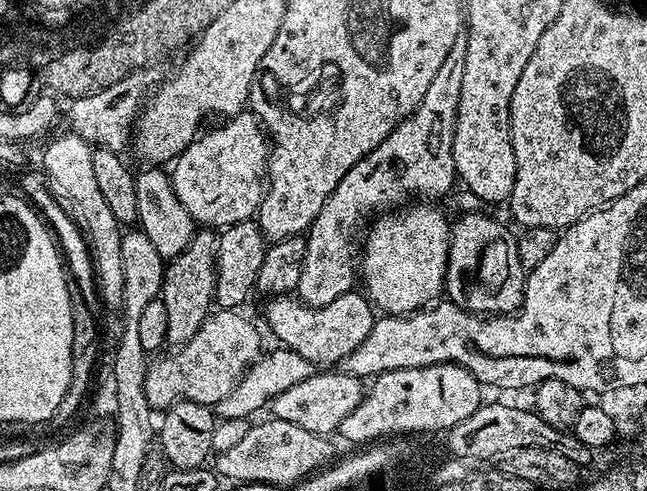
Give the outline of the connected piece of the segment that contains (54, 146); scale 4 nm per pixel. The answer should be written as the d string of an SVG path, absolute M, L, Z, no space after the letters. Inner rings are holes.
M75 134L60 136L48 144L44 152L44 168L42 175L48 185L57 206L70 218L70 222L80 231L84 243L88 245L88 256L92 260L92 270L96 278L99 299L108 304L119 305L122 301L122 238L124 232L106 206L106 198L102 198L102 189L94 178L93 145L85 142Z

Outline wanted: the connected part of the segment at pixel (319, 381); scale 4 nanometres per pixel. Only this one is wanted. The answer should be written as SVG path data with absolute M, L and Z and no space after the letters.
M316 370L310 378L302 378L302 382L273 397L270 411L275 419L294 422L294 426L302 426L305 430L328 438L339 429L342 418L346 418L346 414L360 405L365 391L365 381L359 376L339 370Z

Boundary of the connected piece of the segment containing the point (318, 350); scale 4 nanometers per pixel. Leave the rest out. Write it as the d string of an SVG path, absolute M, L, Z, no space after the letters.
M353 290L342 294L342 298L334 298L321 308L312 308L309 304L301 304L299 299L291 295L278 296L271 301L268 308L268 324L283 347L302 354L314 366L336 366L348 354L354 354L358 346L370 334L374 309L367 297Z

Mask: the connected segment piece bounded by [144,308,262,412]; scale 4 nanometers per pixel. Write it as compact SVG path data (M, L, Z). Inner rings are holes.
M235 309L213 311L198 334L170 356L155 357L144 375L144 393L153 411L164 412L179 401L190 400L215 407L237 386L245 371L262 354L260 334L255 326Z

